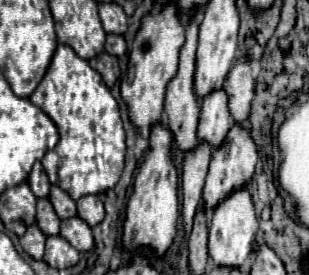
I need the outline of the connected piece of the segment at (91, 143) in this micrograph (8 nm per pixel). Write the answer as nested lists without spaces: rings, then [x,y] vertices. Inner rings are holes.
[[[58,45],[48,71],[30,95],[30,101],[40,107],[60,131],[58,145],[42,159],[50,183],[62,187],[74,201],[84,195],[112,189],[124,169],[126,133],[118,103],[102,83],[100,73],[94,71],[86,59],[78,57],[70,45]]]

